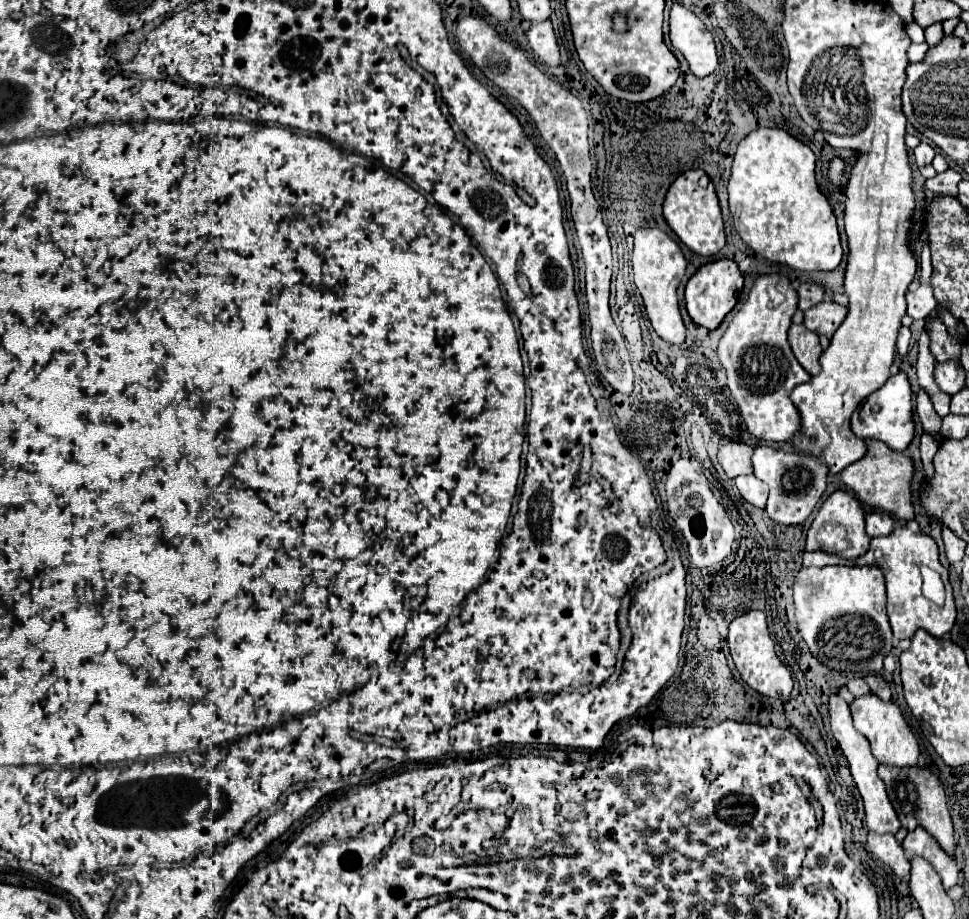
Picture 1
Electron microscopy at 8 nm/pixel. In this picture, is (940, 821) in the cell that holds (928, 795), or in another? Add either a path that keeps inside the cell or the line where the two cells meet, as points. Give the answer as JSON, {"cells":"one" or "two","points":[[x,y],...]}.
{"cells":"one","points":[[933,809]]}

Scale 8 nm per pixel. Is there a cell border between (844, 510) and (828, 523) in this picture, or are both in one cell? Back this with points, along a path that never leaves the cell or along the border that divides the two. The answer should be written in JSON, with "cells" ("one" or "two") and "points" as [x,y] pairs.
{"cells":"one","points":[[836,516]]}

